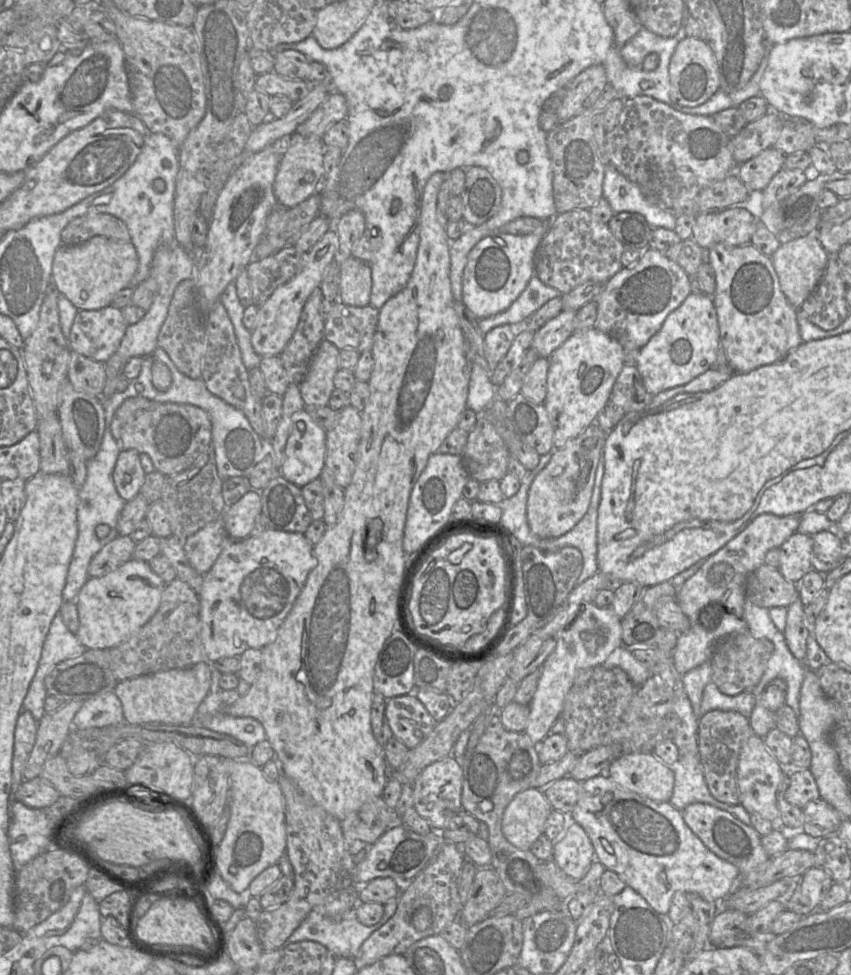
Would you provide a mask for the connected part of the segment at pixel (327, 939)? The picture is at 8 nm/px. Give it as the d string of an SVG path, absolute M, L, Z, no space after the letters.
M393 897L384 904L384 914L381 920L372 926L360 923L356 917L355 909L346 912L340 921L322 915L316 911L311 911L303 920L299 927L288 938L287 943L297 943L301 941L313 941L323 945L334 958L353 959L364 941L376 930L382 927L395 913L398 906L399 897Z

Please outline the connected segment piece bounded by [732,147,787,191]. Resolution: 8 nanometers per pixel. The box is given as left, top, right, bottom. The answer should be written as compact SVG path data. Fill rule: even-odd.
M770 147L738 165L736 172L732 173L736 173L749 190L763 190L772 178L784 168L786 156L780 150Z

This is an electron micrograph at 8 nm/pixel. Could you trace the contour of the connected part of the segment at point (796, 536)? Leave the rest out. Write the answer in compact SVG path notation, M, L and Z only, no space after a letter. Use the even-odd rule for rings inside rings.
M795 532L780 547L779 571L793 583L812 570L813 537Z

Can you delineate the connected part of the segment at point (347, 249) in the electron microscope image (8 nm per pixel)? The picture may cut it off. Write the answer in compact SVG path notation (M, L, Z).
M353 209L345 213L339 218L335 228L330 228L335 231L338 237L338 245L334 255L334 261L342 263L347 258L351 257L351 248L353 244L363 235L365 231L365 218L363 213L358 209Z

